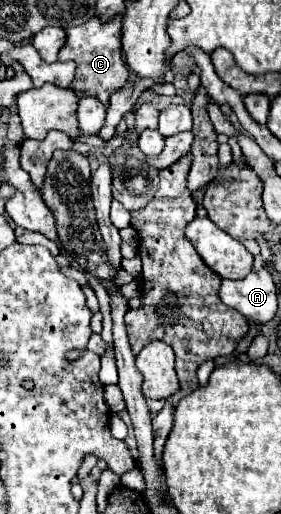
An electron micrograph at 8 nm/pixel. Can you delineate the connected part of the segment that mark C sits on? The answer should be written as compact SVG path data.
M116 16L110 22L92 18L82 26L66 30L66 34L68 34L68 40L66 40L66 46L60 50L58 60L76 62L78 70L72 84L74 92L96 96L98 100L102 100L104 106L108 106L110 96L120 88L124 88L130 76L130 68L126 68L126 60L122 56L122 18Z

